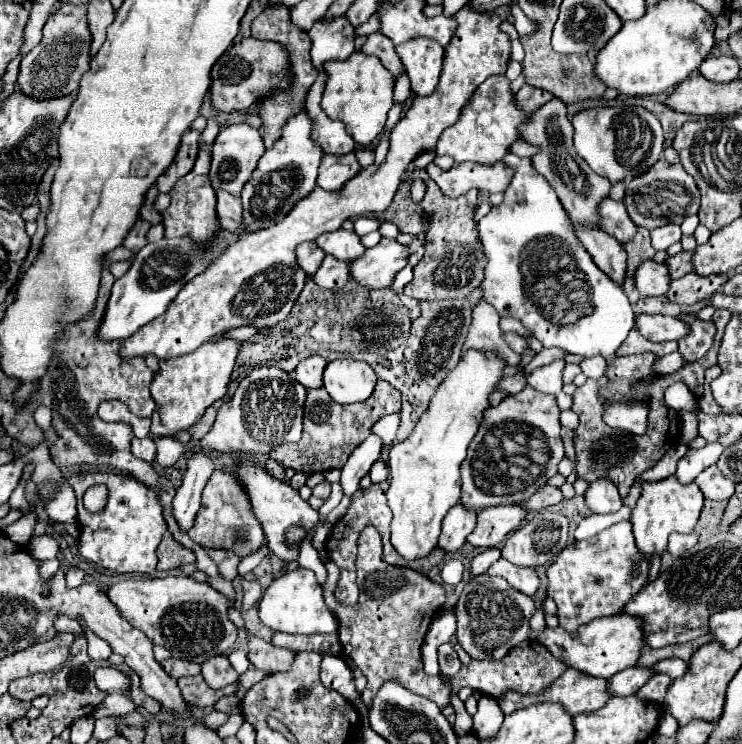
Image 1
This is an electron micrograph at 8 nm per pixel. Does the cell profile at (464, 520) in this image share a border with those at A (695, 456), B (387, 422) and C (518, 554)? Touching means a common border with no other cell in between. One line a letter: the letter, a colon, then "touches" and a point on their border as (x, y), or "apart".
A: apart
B: apart
C: apart

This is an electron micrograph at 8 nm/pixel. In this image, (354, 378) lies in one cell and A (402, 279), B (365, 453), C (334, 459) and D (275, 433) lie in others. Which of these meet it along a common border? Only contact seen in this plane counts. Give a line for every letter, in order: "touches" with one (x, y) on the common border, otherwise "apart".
A: apart
B: apart
C: touches (349, 403)
D: apart

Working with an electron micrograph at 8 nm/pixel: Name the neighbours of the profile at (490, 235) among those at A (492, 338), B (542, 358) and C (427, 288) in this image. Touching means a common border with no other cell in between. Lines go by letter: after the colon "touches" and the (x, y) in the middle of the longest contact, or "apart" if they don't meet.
A: touches (493, 307)
B: touches (557, 347)
C: touches (482, 252)

